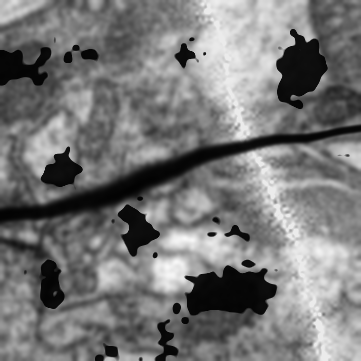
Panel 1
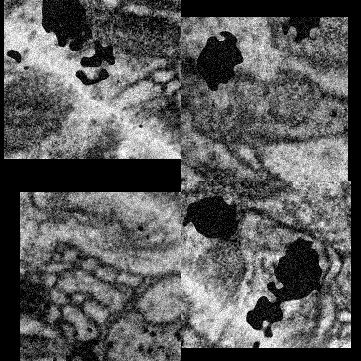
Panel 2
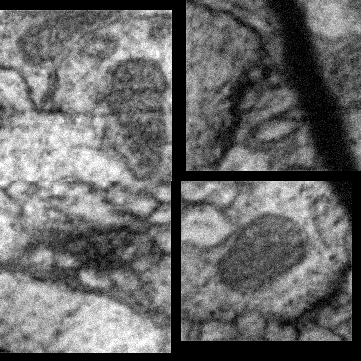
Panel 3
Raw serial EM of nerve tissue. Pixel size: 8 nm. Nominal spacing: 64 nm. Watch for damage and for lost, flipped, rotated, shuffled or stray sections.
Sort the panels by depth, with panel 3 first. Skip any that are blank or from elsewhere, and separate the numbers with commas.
3, 2, 1

